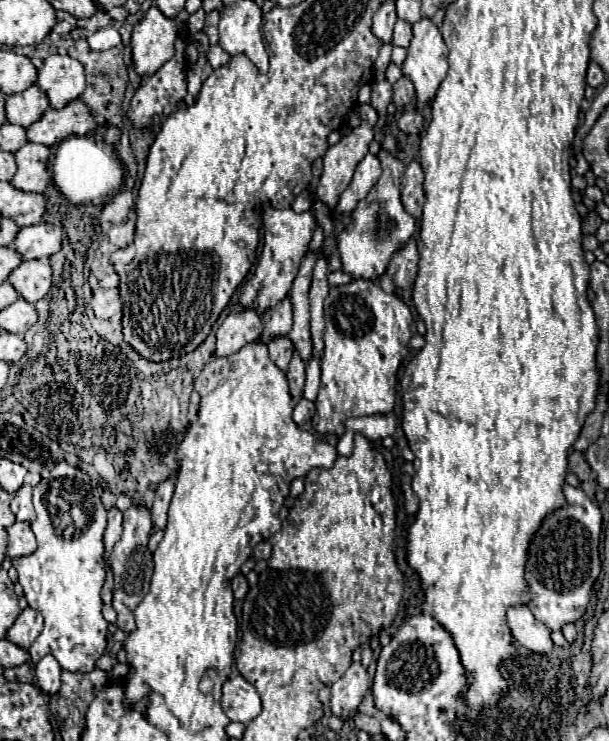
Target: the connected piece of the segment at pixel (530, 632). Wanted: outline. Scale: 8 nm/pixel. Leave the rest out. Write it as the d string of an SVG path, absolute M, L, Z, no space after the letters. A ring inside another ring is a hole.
M527 605L511 607L511 611L507 611L507 623L515 641L527 647L529 651L549 653L553 649L551 631L533 617Z

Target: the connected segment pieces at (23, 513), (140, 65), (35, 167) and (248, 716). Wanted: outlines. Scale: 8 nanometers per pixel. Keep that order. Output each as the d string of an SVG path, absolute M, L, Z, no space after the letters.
M23 485L13 501L11 501L11 511L15 513L17 521L33 521L35 519L35 509L33 509L33 503L31 503L31 485Z
M155 5L145 13L145 17L133 27L131 33L131 53L133 69L137 75L153 75L163 63L175 55L177 25L173 19L165 17Z
M25 143L17 153L15 153L15 161L17 161L17 173L11 181L11 185L19 191L27 191L27 193L43 193L43 189L49 183L49 161L51 151L45 145L37 145L37 143Z
M241 675L231 677L223 685L223 711L231 721L249 723L261 713L261 701L255 687Z

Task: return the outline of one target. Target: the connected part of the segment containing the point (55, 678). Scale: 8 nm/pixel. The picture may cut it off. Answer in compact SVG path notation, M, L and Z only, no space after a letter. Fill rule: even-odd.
M45 655L45 657L35 665L35 677L37 677L37 685L39 685L45 693L53 695L53 693L59 691L59 685L61 685L61 681L59 681L59 677L61 677L61 667L59 667L59 663L55 661L53 655Z

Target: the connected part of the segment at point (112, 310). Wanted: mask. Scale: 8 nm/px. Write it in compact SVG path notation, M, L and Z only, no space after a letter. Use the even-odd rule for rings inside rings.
M97 289L93 293L93 313L99 319L111 319L113 315L121 313L121 301L119 301L119 289Z

